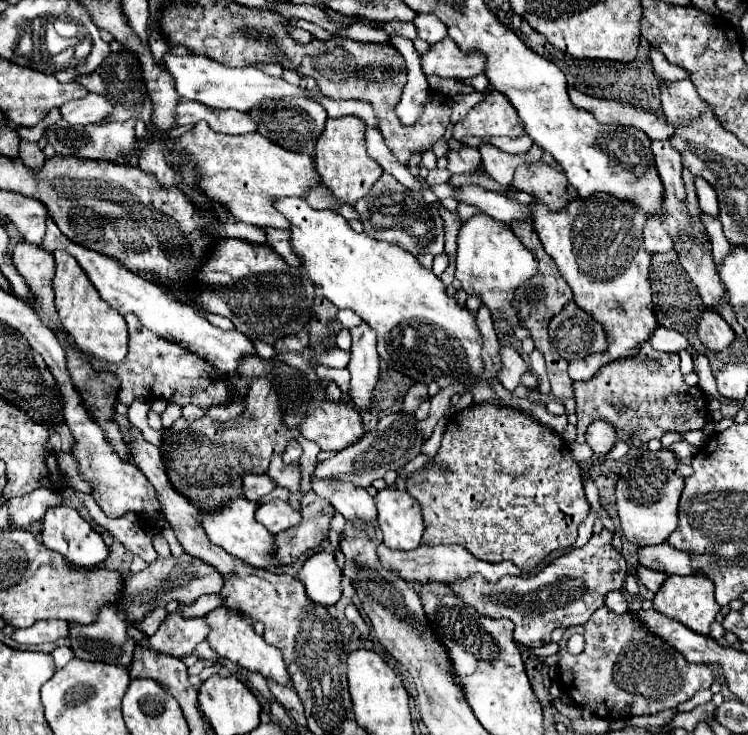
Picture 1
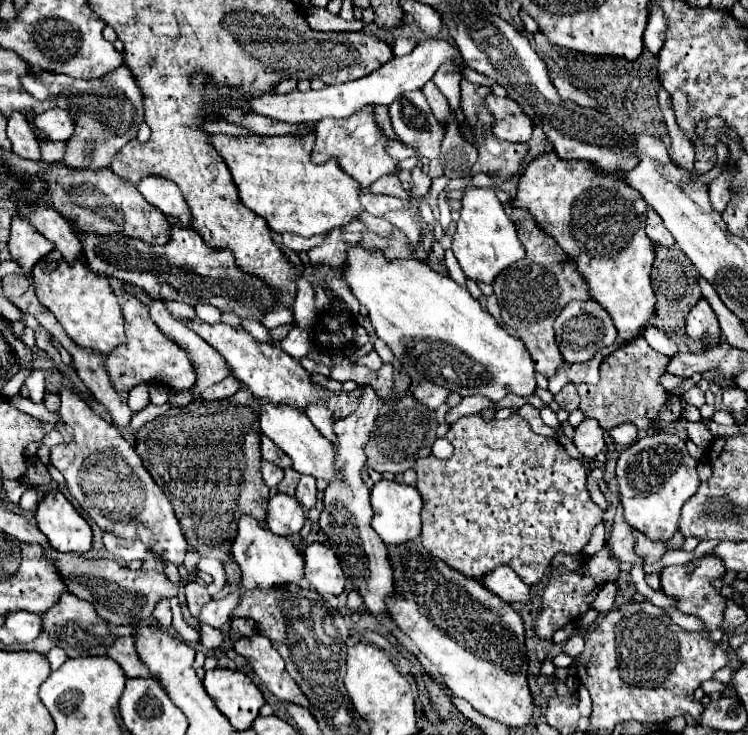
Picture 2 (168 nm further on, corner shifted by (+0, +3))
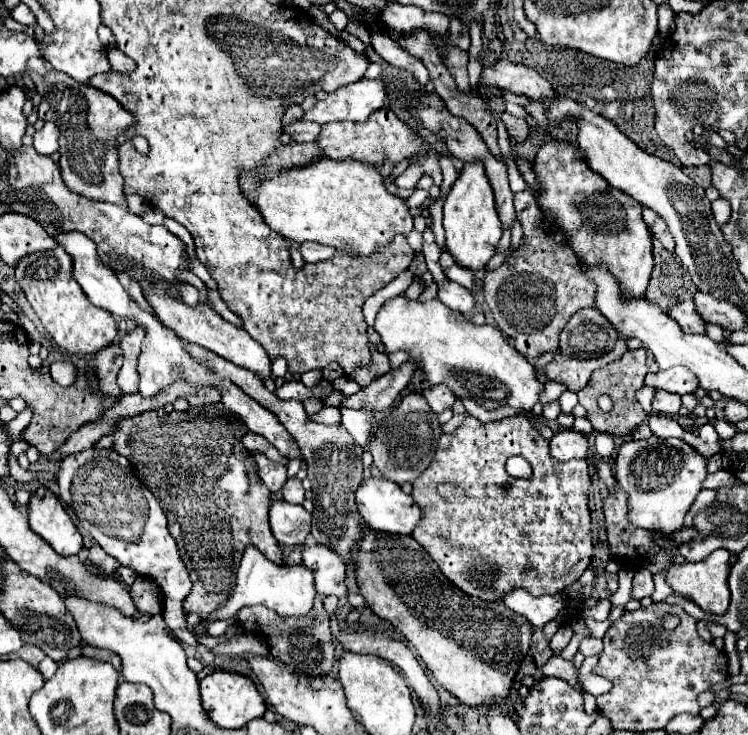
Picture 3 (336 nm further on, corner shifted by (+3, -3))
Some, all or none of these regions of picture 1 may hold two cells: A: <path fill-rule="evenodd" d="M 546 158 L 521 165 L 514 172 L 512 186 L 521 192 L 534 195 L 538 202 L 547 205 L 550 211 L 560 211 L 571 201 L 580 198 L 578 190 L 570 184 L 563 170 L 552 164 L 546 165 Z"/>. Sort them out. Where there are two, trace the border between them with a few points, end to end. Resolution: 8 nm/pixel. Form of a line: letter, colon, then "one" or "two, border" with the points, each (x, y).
A: one

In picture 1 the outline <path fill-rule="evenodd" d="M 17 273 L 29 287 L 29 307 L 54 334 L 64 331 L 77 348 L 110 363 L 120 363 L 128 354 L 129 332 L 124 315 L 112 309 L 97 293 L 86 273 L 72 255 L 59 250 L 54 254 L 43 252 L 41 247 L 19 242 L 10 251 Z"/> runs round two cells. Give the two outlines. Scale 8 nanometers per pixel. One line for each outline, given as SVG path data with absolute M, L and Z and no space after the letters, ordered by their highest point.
M27 242L17 243L10 254L17 273L24 278L25 284L29 287L29 307L54 334L63 331L55 305L53 254L43 252L41 247Z
M59 250L53 254L55 275L53 289L55 305L63 326L63 331L77 348L110 363L120 363L128 354L129 332L124 315L112 309L97 293L96 287L88 280L86 273L72 255Z

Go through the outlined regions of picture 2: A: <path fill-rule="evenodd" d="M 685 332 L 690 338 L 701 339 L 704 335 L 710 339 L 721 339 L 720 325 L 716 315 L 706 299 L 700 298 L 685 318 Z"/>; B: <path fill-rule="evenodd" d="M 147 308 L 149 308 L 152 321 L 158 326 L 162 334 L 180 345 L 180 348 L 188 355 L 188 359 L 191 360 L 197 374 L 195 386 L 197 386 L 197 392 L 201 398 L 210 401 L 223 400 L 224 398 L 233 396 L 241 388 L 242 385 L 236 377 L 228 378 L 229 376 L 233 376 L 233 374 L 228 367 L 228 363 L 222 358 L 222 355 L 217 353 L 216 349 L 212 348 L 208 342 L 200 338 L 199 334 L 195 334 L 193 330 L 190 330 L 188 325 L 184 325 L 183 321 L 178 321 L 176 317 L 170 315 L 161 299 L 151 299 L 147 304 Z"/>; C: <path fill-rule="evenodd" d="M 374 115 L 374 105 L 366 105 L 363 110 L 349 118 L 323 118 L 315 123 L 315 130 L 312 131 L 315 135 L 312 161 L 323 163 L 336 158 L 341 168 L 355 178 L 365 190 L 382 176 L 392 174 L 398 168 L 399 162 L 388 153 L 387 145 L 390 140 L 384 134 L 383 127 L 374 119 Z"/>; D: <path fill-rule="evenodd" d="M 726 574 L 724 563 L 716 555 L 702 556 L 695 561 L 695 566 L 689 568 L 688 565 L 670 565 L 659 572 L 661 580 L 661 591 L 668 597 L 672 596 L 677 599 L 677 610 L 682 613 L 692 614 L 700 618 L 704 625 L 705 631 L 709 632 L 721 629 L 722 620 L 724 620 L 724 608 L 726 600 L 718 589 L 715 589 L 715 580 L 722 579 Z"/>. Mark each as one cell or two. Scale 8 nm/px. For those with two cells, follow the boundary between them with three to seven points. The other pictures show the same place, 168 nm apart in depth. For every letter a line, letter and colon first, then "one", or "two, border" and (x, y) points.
A: one
B: two, border (227, 378), (224, 377), (198, 392)
C: one
D: one

